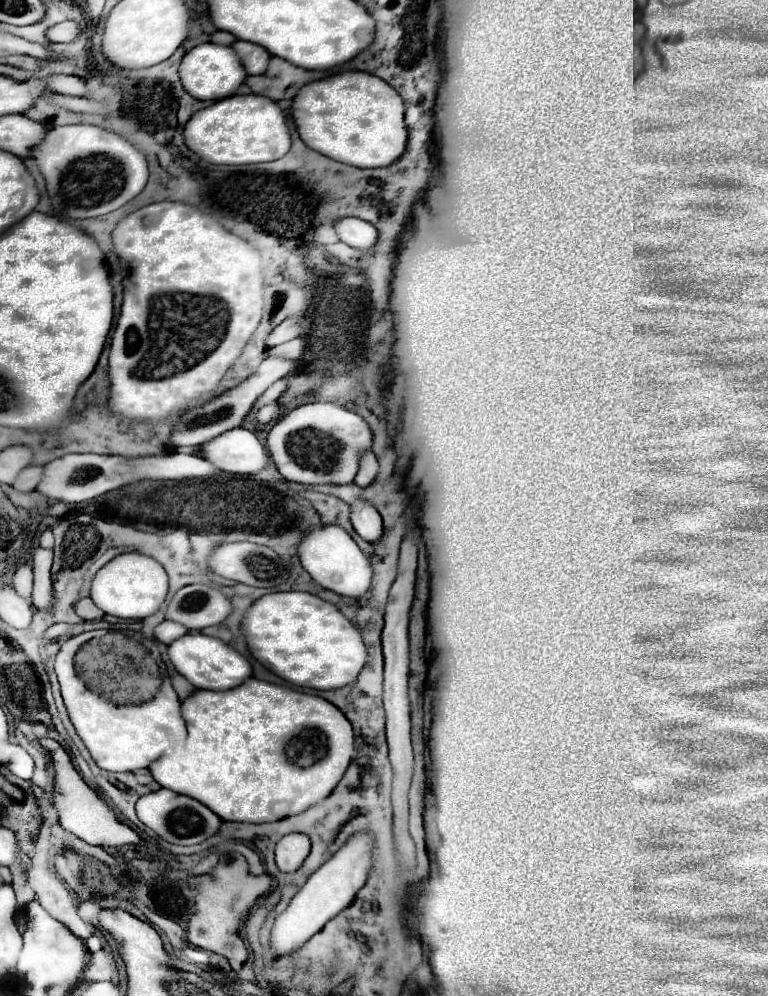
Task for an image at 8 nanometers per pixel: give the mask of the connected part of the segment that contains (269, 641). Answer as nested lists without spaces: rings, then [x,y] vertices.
[[[271,592],[255,600],[241,620],[251,656],[293,686],[335,690],[359,676],[367,648],[357,628],[329,602],[309,592]]]

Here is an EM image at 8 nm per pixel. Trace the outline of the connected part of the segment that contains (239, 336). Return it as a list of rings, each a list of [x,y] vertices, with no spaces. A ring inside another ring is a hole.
[[[157,202],[143,206],[121,218],[111,238],[113,244],[123,244],[117,248],[117,254],[123,268],[127,268],[127,276],[123,278],[123,306],[109,354],[109,404],[115,414],[131,420],[167,420],[181,414],[181,410],[189,404],[209,396],[211,390],[219,386],[221,378],[255,332],[257,316],[261,320],[263,310],[261,254],[247,240],[225,230],[215,218],[211,218],[211,214],[205,214],[195,206],[183,202]],[[187,298],[191,298],[191,302],[195,302],[195,298],[207,298],[207,302],[215,302],[215,306],[183,306]],[[153,320],[161,320],[163,324],[159,328],[153,328]]]

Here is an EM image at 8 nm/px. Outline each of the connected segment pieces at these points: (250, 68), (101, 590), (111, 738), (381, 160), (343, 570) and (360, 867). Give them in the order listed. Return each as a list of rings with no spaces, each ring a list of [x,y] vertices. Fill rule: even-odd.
[[[237,40],[233,44],[233,50],[239,54],[239,60],[243,62],[247,74],[263,74],[267,70],[271,54],[263,46]]]
[[[125,552],[107,562],[93,578],[91,600],[105,614],[125,618],[125,620],[143,620],[159,610],[167,596],[167,574],[163,566],[151,556],[139,552]]]
[[[79,634],[75,638],[69,638],[57,658],[55,658],[55,674],[59,678],[61,684],[61,694],[69,712],[69,718],[79,734],[79,738],[83,740],[83,744],[87,746],[87,750],[91,752],[93,760],[97,762],[97,766],[101,766],[103,770],[109,772],[135,772],[139,768],[147,768],[153,760],[157,760],[159,756],[163,756],[167,752],[169,746],[169,734],[119,734],[119,726],[121,724],[113,724],[111,720],[111,702],[103,702],[103,698],[99,698],[99,694],[91,694],[91,690],[87,690],[87,686],[83,686],[83,680],[75,674],[75,650],[79,650],[87,640],[87,634]],[[101,704],[107,712],[101,718],[99,716],[99,708]]]
[[[359,70],[305,84],[291,104],[297,132],[311,150],[357,168],[383,168],[405,152],[407,128],[403,110],[403,100],[395,88]]]
[[[313,526],[301,540],[297,548],[297,556],[303,568],[311,574],[311,578],[327,590],[333,590],[343,596],[359,598],[371,586],[371,564],[357,546],[357,542],[341,528],[341,526]]]
[[[359,832],[353,838],[349,838],[347,844],[337,854],[333,854],[331,860],[327,860],[317,872],[309,876],[305,886],[293,896],[287,910],[275,918],[275,926],[271,932],[271,948],[277,956],[289,956],[297,952],[333,916],[337,916],[355,900],[355,894],[363,888],[371,868],[371,850],[373,836],[369,832]]]

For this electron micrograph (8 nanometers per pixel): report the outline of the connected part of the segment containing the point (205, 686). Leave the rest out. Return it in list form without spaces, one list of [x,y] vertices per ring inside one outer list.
[[[187,632],[169,644],[169,660],[173,662],[175,670],[199,690],[231,690],[251,676],[251,664],[245,656],[241,656],[223,640],[205,636],[201,632]]]

